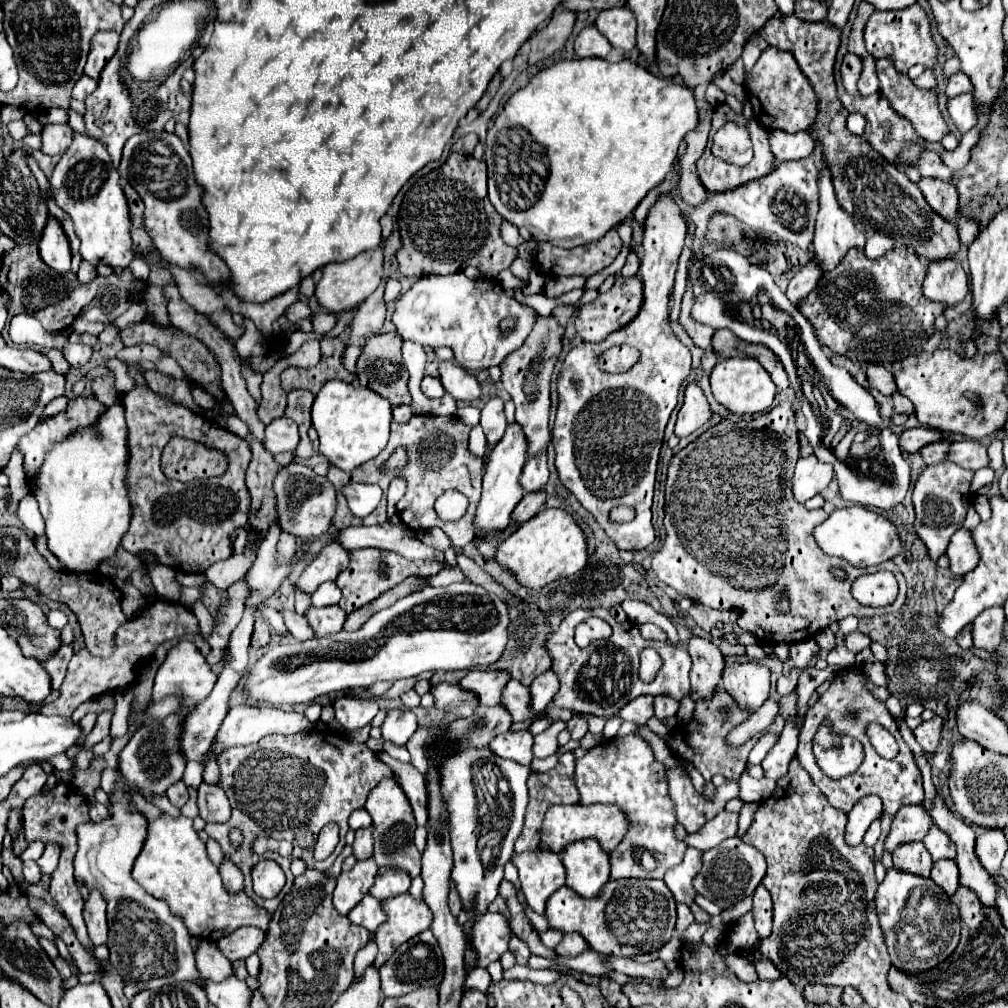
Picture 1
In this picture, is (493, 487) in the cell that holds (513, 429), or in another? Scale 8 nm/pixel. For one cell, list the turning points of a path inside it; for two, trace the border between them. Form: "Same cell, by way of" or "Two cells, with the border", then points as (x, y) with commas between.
Same cell, by way of (517, 449), (495, 488)

